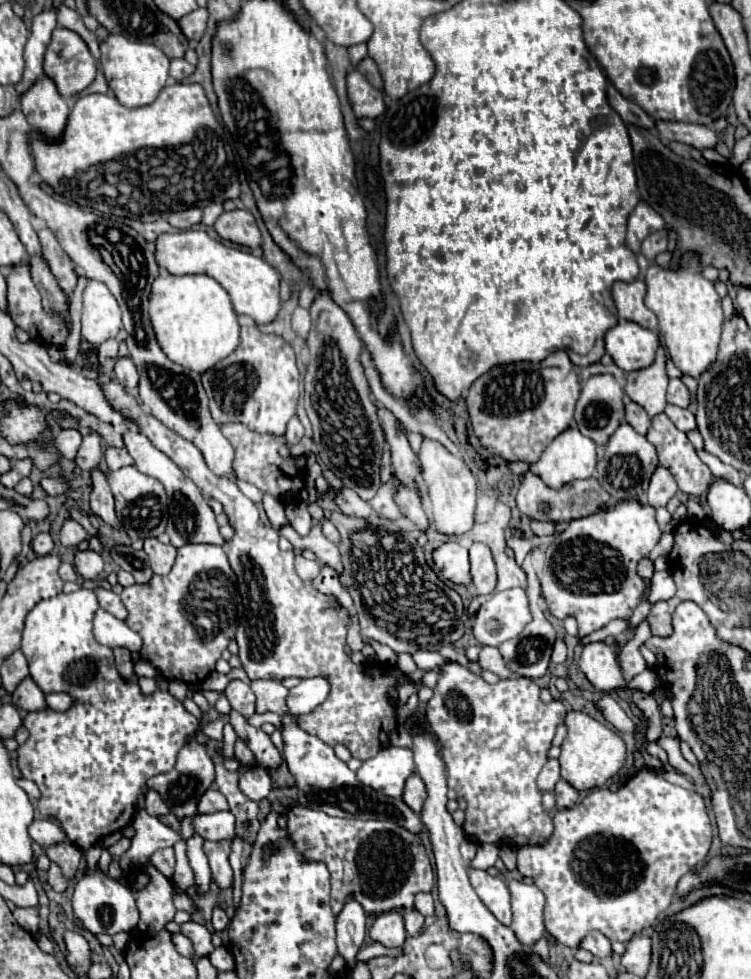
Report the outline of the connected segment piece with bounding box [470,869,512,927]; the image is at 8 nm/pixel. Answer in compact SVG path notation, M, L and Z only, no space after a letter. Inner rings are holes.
M470 869L470 883L482 899L482 903L492 911L492 915L508 927L512 923L508 885L500 877L492 877L486 871L476 869Z

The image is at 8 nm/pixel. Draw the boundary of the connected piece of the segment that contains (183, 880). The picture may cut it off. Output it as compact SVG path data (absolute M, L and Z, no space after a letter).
M184 839L178 841L174 845L174 851L176 851L176 864L174 868L174 874L172 880L175 885L182 891L186 891L195 883L194 873L189 867L189 861L187 859L186 851L184 851Z

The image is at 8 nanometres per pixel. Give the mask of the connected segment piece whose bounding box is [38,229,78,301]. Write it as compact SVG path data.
M50 229L38 231L38 237L40 237L40 245L42 245L42 259L46 261L52 275L56 277L60 289L64 291L66 299L70 301L72 289L76 287L76 281L78 281L76 271L74 271L74 263L64 253L64 249L60 247L60 243L56 241L56 237L54 237L54 233Z

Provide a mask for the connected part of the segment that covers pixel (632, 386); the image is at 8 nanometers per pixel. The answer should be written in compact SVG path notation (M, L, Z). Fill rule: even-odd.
M660 345L656 359L650 367L628 373L624 391L632 401L644 407L648 417L654 417L662 413L666 407L666 387L668 387L666 351Z

